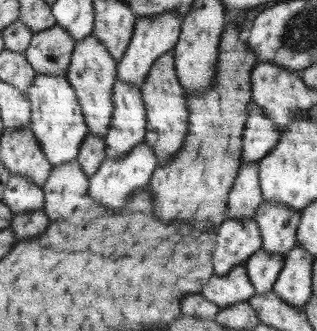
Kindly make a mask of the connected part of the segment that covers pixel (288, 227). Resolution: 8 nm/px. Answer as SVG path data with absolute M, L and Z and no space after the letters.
M264 202L256 215L256 224L263 237L263 250L269 254L284 257L296 246L299 231L300 213L283 204Z

